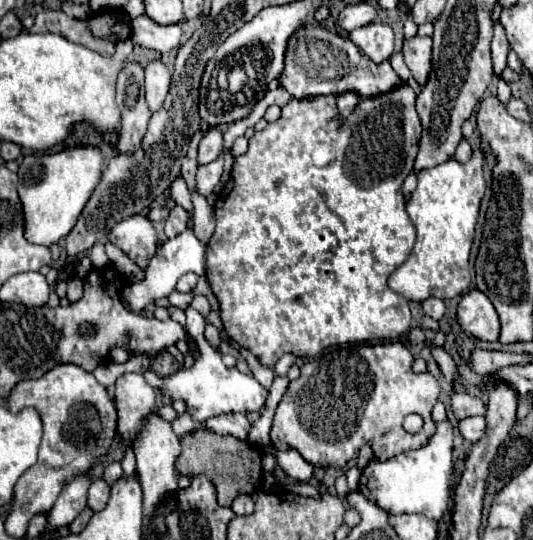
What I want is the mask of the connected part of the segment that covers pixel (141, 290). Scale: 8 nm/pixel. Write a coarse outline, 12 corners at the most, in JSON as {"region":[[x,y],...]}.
{"region":[[192,230],[166,240],[140,282],[122,292],[144,312],[174,292],[182,274],[204,274],[204,244]]}

